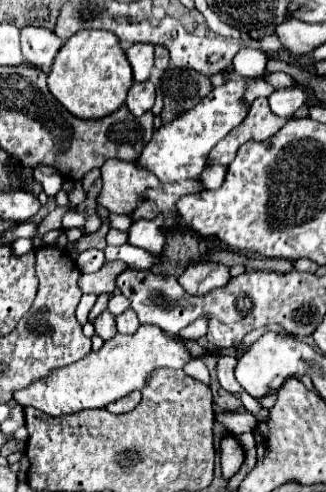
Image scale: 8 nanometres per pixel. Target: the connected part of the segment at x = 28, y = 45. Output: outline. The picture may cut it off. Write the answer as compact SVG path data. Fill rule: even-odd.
M24 27L20 33L22 33L22 55L26 63L38 69L50 67L56 53L64 45L62 39L58 39L50 29L44 27Z

